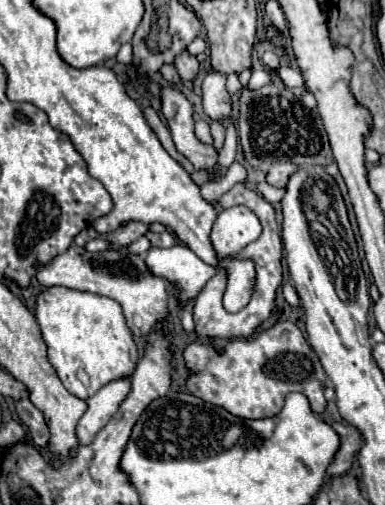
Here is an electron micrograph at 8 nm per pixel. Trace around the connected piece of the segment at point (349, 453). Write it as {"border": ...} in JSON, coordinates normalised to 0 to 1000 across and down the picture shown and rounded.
{"border":[[[860,838],[860,846],[881,861],[886,877],[881,877],[881,889],[849,929],[849,941],[891,941],[912,929],[912,917],[938,885],[938,861],[927,861],[922,846],[906,846],[891,838]]]}

